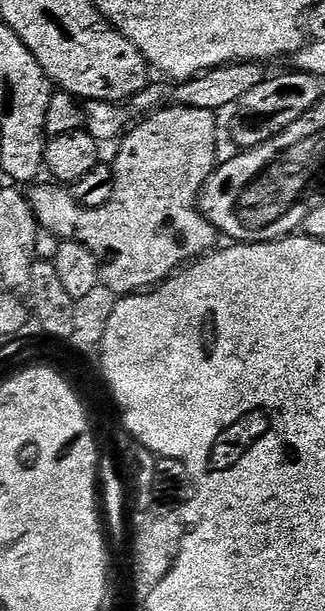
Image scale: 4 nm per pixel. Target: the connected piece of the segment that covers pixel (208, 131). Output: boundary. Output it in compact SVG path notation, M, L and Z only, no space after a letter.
M173 105L149 113L145 118L148 119L141 126L133 125L119 143L121 146L116 154L116 170L114 169L116 193L113 194L112 201L100 209L86 209L71 189L60 184L36 184L31 187L32 194L27 195L41 231L48 233L49 230L56 240L81 242L88 246L100 261L103 285L109 286L116 296L147 292L161 282L167 282L181 268L213 253L218 246L218 231L198 205L204 185L218 165L217 115L210 110L193 110L187 106Z

